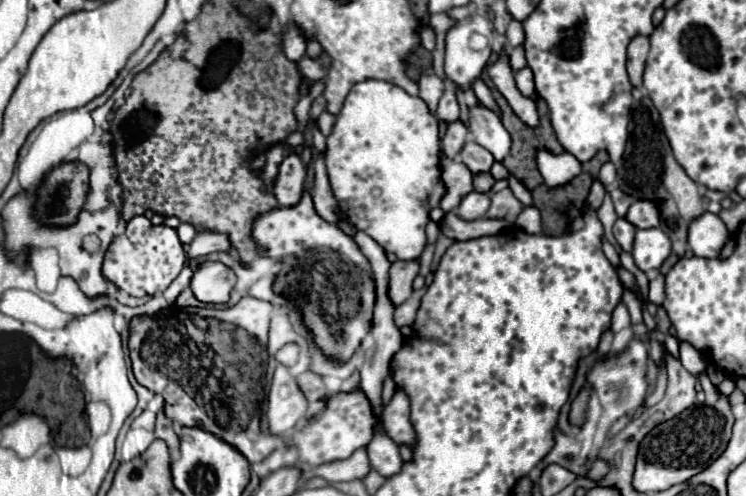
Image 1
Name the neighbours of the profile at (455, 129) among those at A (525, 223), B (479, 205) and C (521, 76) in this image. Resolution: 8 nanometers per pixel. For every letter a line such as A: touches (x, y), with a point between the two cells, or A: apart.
A: apart
B: apart
C: apart

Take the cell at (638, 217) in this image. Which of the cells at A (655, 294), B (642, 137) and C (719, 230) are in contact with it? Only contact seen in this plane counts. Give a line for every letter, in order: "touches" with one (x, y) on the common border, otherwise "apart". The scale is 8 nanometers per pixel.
A: apart
B: touches (657, 207)
C: apart

